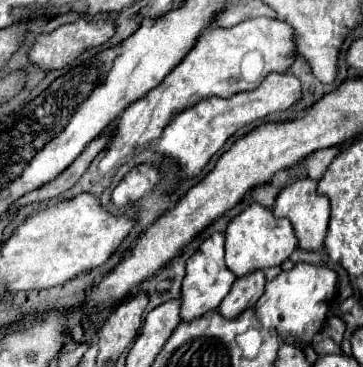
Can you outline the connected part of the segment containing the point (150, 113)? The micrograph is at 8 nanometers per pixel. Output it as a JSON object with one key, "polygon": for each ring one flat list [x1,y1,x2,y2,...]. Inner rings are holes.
{"polygon":[[262,16,244,20,232,28,206,28,200,34,196,46,184,56,184,60,156,88,152,88,152,92,148,92,144,98,136,100,122,112,122,116,118,118,118,128,110,140,108,150,104,152,104,158,100,160,98,170,108,172,114,164,118,164,140,146,154,144,160,132,182,108,194,106,196,102,210,96,228,98,236,92,258,88,264,76,272,72,286,72,294,64,294,58,294,32,292,26,282,20]]}

